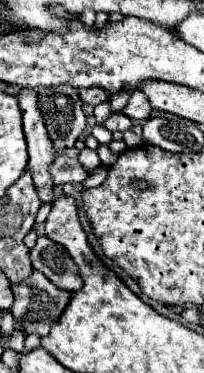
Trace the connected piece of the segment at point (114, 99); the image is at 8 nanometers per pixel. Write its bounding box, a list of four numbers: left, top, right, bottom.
[111,89,132,113]

